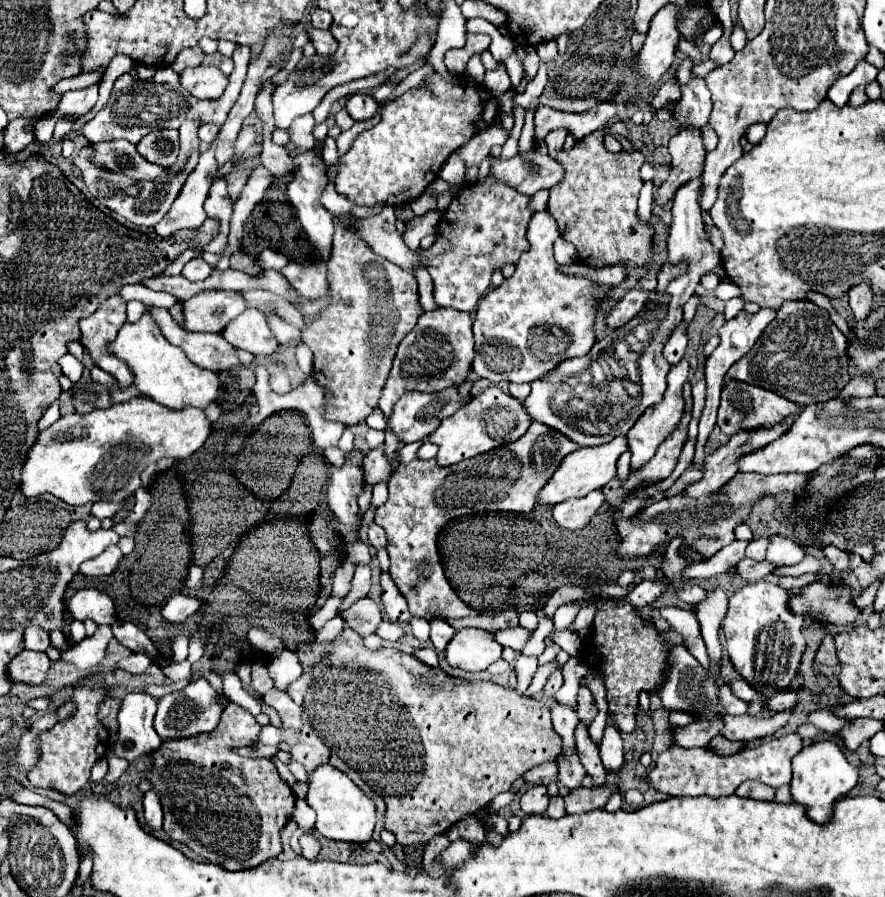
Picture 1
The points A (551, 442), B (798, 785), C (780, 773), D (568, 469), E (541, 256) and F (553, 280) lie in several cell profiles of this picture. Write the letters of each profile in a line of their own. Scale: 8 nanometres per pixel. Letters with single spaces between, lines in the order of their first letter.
A
B
C
D
E F

